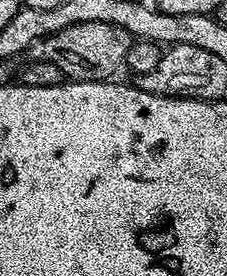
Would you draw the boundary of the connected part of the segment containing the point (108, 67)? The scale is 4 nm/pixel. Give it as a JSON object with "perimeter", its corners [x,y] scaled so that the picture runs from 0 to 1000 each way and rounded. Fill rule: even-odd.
{"perimeter":[[[370,80],[313,87],[189,145],[172,145],[119,188],[141,221],[207,217],[247,232],[291,275],[330,297],[458,297],[493,286],[498,268],[551,236],[559,174],[577,174],[590,138],[542,101],[507,87],[436,87],[432,80]]]}

